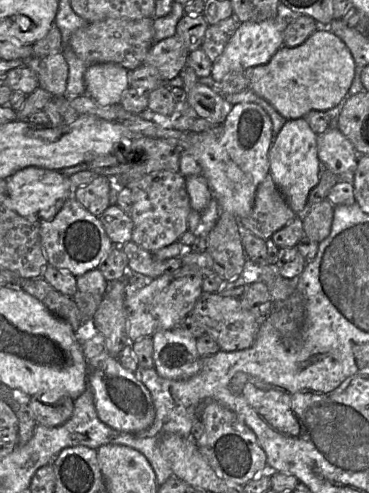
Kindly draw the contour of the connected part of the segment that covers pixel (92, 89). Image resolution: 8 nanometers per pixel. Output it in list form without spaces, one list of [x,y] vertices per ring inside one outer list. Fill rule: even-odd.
[[[116,63],[88,65],[84,82],[86,94],[102,106],[120,104],[124,90],[129,87],[129,71]]]

